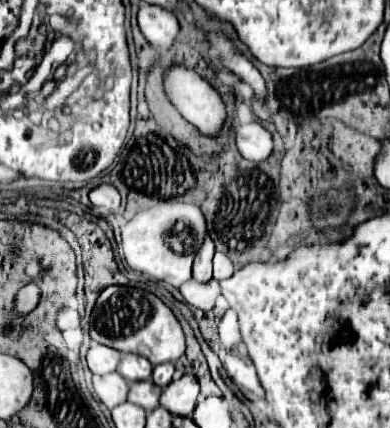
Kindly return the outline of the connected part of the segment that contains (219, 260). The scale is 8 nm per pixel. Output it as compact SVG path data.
M217 251L213 257L213 279L227 279L233 275L233 271L235 271L233 263L223 253Z

